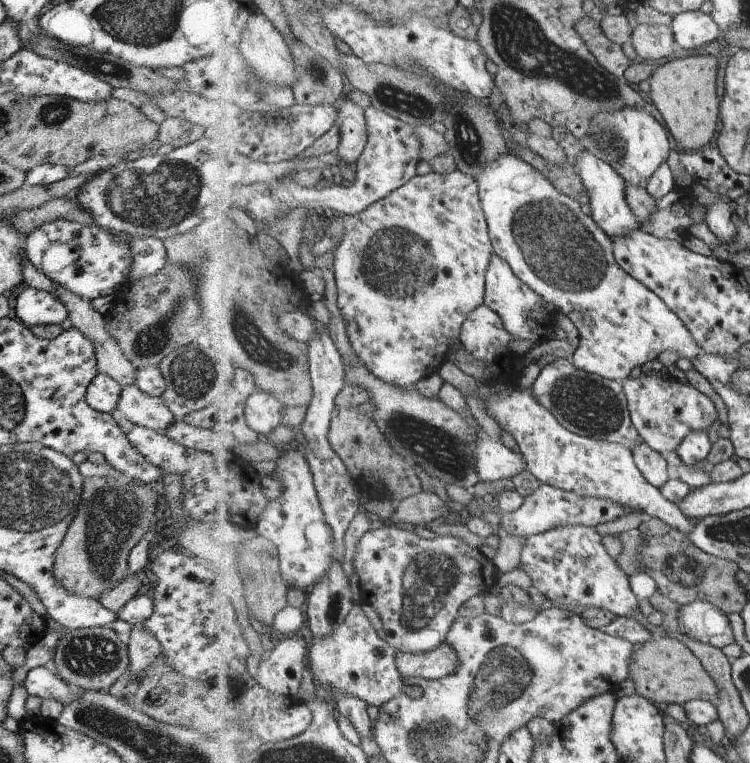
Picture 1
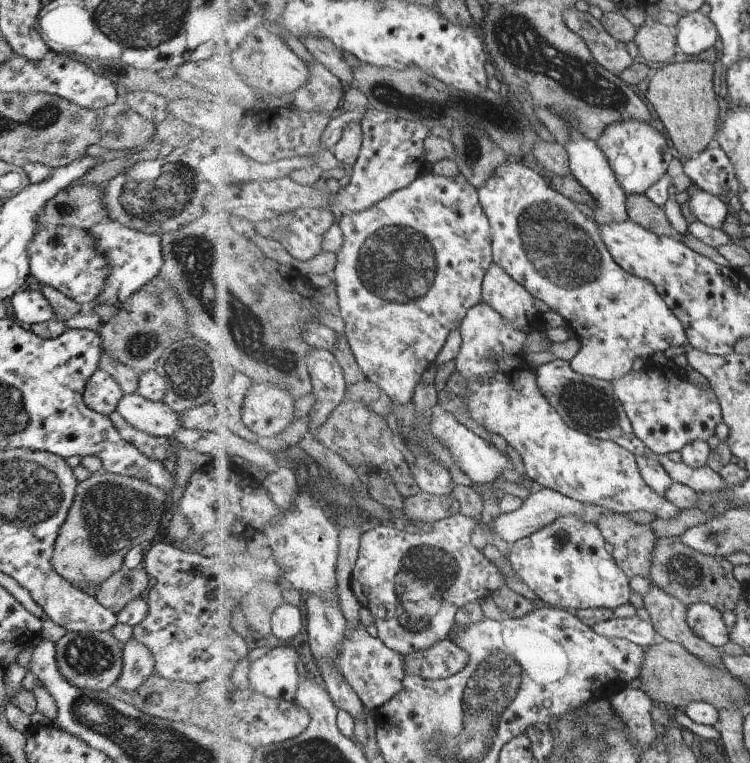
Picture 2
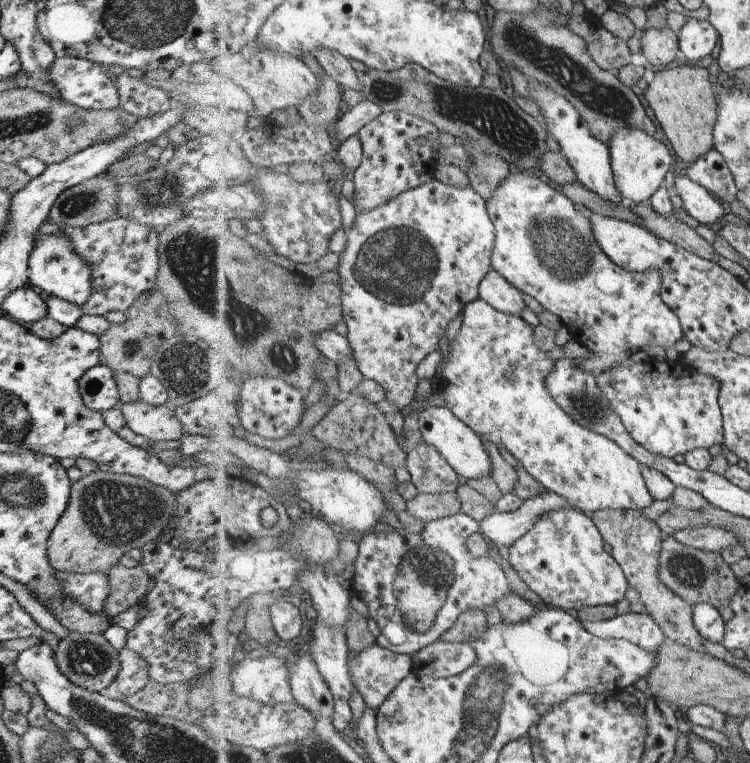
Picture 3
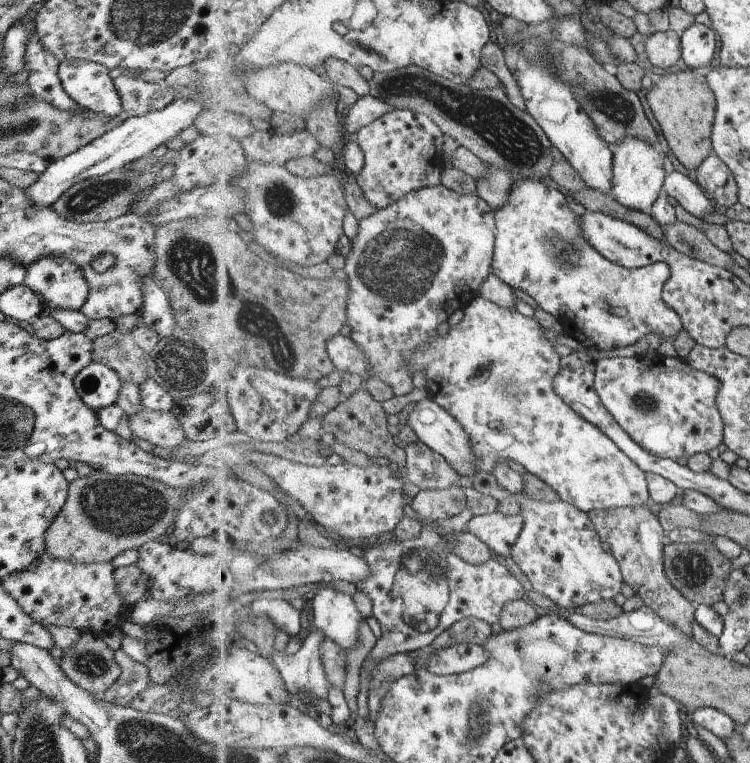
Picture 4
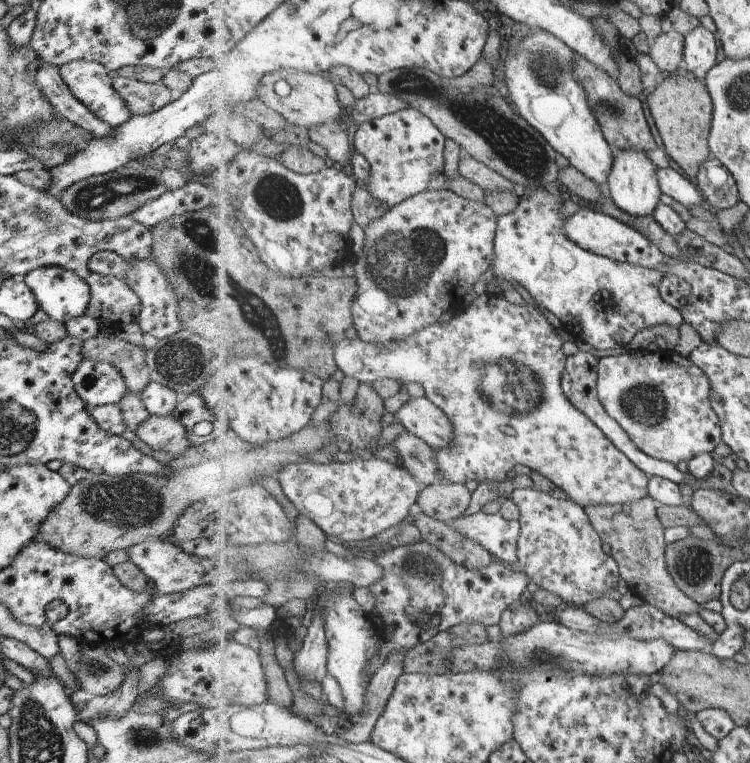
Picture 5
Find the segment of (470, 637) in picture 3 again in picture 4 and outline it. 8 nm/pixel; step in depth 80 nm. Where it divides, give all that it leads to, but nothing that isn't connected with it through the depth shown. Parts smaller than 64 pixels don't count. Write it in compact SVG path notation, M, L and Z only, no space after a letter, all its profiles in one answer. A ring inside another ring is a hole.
M467 617L454 624L449 630L440 634L433 644L417 652L409 652L414 657L417 668L422 668L428 661L428 656L437 649L456 645L457 643L473 643L482 647L491 636L491 626L483 619L477 617Z

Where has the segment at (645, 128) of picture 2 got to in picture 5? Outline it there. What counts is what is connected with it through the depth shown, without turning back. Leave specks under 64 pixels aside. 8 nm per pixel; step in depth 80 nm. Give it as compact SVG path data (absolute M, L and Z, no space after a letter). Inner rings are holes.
M623 149L616 156L612 173L609 177L608 194L611 195L615 204L627 211L632 216L649 216L654 214L657 205L660 204L662 186L658 171L660 168L641 149Z

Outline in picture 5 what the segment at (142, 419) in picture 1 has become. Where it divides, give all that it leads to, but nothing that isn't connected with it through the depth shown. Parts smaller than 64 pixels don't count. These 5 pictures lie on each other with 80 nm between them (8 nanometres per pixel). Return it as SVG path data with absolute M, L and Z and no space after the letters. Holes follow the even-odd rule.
M149 415L134 430L136 438L153 451L163 450L169 454L185 454L191 447L183 425L173 416Z

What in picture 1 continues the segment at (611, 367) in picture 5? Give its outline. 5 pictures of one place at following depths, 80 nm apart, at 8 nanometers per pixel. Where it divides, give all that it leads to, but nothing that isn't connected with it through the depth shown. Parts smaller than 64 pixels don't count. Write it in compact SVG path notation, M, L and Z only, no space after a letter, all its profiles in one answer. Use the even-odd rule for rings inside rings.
M641 374L636 379L623 382L628 396L632 421L644 438L644 442L664 456L677 450L681 441L693 431L707 431L717 421L717 408L713 400L692 386L686 386L674 378L652 377Z

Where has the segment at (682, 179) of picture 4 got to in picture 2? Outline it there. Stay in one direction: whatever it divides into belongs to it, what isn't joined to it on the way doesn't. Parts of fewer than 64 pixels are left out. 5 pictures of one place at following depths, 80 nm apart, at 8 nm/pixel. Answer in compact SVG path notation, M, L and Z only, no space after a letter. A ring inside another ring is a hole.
M698 188L693 197L688 199L687 204L697 220L714 229L723 228L731 212L726 200L703 191L701 188Z

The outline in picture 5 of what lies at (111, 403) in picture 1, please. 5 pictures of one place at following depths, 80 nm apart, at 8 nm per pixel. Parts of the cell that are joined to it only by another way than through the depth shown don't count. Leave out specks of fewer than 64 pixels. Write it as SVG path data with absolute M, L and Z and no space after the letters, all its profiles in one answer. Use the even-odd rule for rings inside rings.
M83 359L70 379L77 396L89 410L99 405L117 404L126 393L120 372L103 361Z

